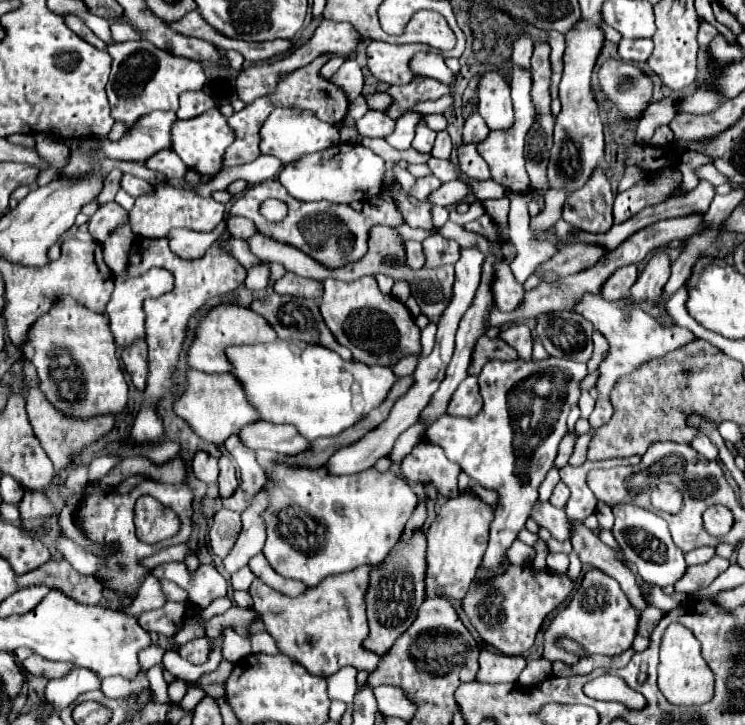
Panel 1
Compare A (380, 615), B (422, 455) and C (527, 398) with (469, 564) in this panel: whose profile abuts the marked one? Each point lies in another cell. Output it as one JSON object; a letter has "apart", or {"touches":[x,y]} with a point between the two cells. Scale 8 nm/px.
{"A":{"touches":[426,565]},"B":{"touches":[452,497]},"C":{"touches":[488,536]}}

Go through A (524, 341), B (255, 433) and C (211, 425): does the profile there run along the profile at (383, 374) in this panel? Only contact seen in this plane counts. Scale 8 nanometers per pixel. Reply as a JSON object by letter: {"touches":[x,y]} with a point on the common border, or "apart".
{"A":"apart","B":{"touches":[289,424]},"C":{"touches":[246,395]}}

